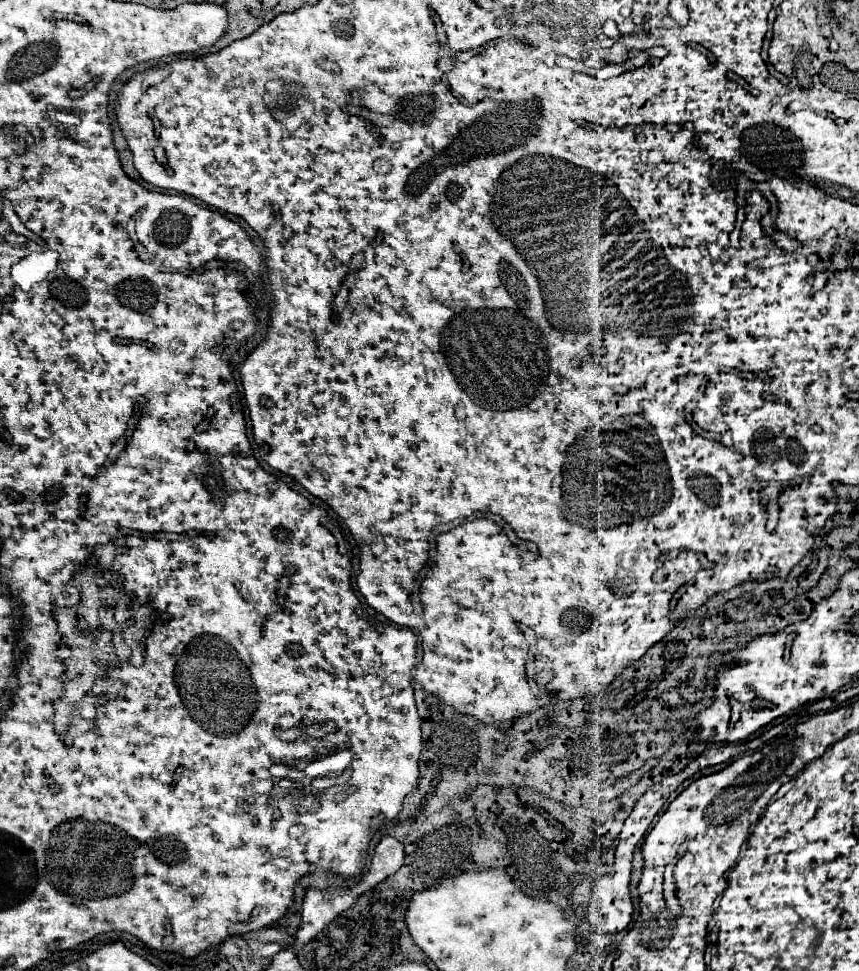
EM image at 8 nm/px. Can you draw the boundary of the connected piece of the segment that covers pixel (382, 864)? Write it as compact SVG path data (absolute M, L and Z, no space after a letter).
M383 836L381 842L375 848L375 854L371 861L371 868L367 872L367 876L363 876L357 882L357 894L353 892L353 902L357 900L357 896L361 896L363 892L367 892L369 888L377 886L379 882L383 882L387 876L395 874L401 866L403 866L403 844L393 838L393 836Z

